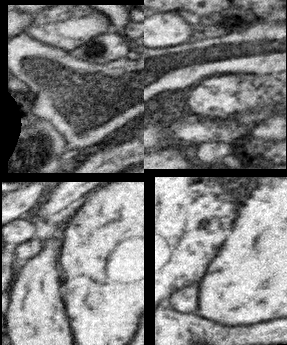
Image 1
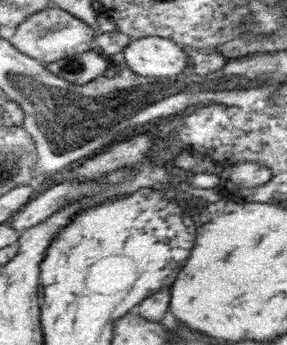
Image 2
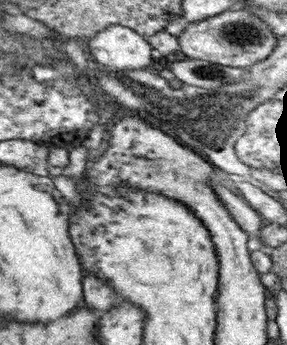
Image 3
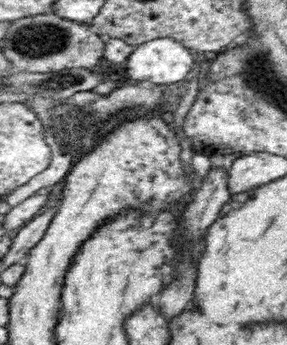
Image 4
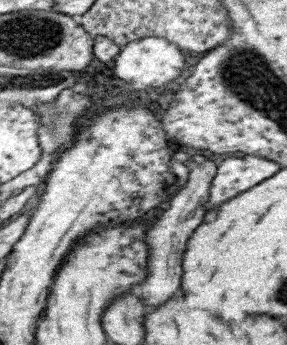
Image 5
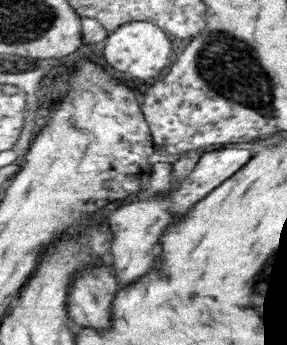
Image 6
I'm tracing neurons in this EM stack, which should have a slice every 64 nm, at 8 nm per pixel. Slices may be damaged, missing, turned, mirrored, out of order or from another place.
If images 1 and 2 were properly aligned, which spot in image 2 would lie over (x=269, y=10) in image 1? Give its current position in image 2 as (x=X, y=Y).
(x=264, y=41)

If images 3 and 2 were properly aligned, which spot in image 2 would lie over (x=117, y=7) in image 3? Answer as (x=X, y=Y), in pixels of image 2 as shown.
(x=164, y=18)

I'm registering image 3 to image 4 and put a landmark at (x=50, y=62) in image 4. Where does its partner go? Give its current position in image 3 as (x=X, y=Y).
(x=230, y=57)

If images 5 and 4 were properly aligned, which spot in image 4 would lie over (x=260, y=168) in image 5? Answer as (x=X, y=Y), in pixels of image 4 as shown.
(x=274, y=166)

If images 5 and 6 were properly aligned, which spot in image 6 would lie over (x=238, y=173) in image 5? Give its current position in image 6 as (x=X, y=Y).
(x=216, y=166)

